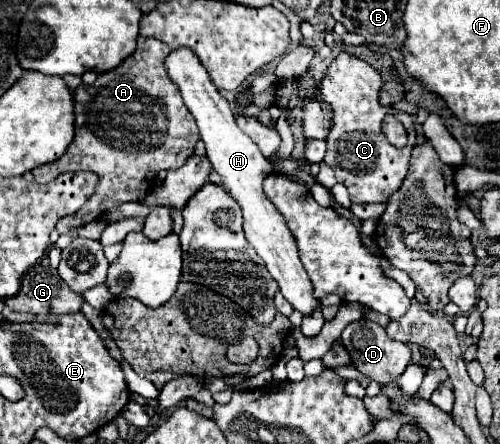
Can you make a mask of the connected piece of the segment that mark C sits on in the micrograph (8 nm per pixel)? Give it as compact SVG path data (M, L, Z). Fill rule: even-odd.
M338 53L328 65L320 83L322 99L334 109L334 127L326 141L326 163L336 171L338 183L344 183L348 187L352 203L386 203L390 195L400 189L408 173L410 151L416 145L416 129L410 115L400 113L394 107L382 107L378 103L380 87L380 73L372 65L350 53ZM386 115L394 115L406 127L406 147L396 149L384 137L380 125Z

